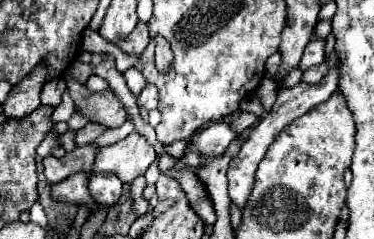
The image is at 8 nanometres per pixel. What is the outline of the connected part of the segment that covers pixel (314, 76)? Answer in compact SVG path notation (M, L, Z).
M321 63L317 67L309 67L307 71L303 71L303 81L309 83L309 85L317 85L325 77L325 73L327 73L325 63Z

